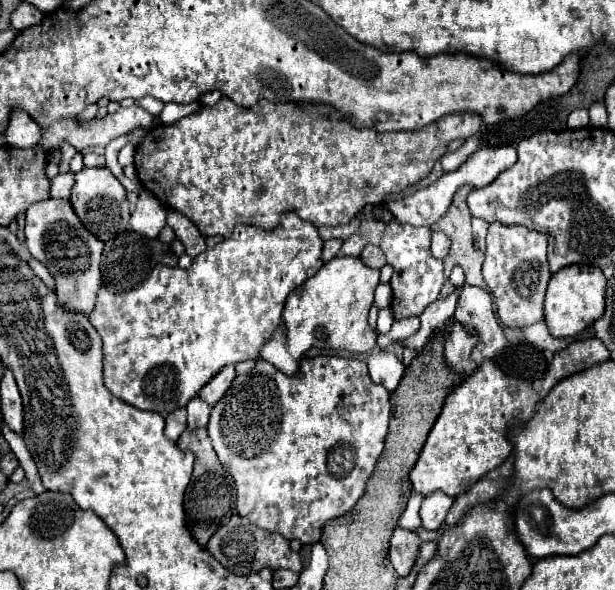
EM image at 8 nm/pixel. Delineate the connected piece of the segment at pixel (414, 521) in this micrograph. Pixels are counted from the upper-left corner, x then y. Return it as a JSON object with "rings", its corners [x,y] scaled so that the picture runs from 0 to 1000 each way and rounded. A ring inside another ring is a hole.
{"rings":[[[670,837],[667,847],[663,847],[663,858],[647,885],[650,895],[660,895],[660,898],[676,898],[686,885],[683,885],[683,875],[680,875],[680,864],[683,864],[683,854],[686,854],[686,841],[683,837]]]}

